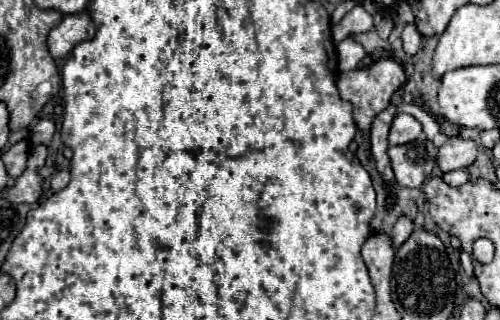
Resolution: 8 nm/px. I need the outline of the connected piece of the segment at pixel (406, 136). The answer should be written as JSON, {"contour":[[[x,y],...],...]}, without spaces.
{"contour":[[[396,114],[388,140],[390,140],[390,146],[398,146],[398,144],[414,142],[420,134],[422,134],[422,126],[416,118],[412,118],[410,114]]]}

